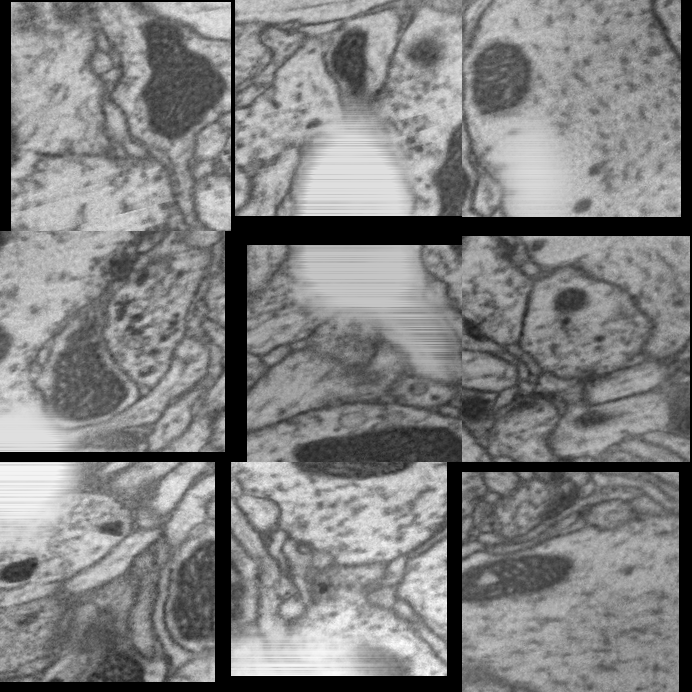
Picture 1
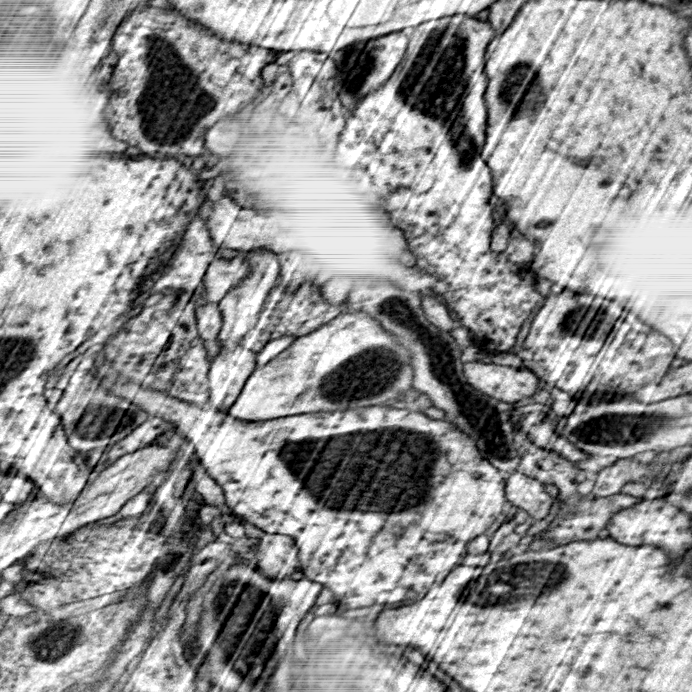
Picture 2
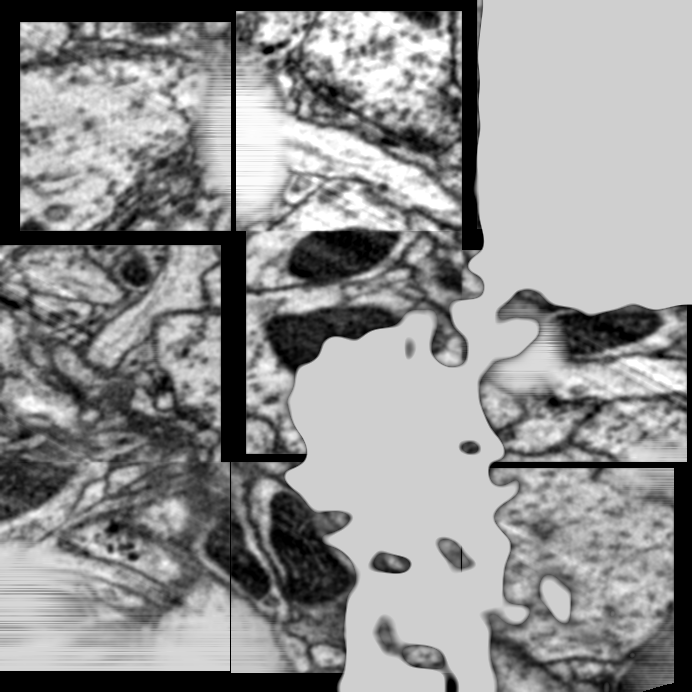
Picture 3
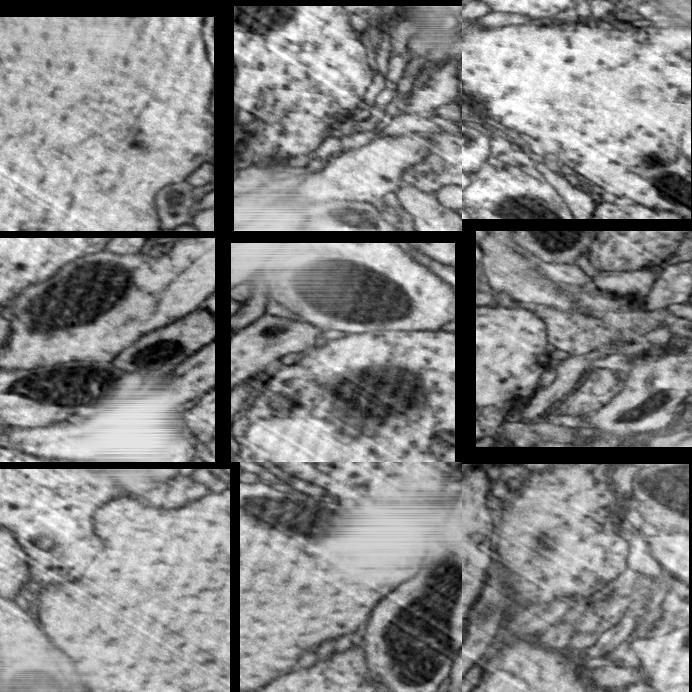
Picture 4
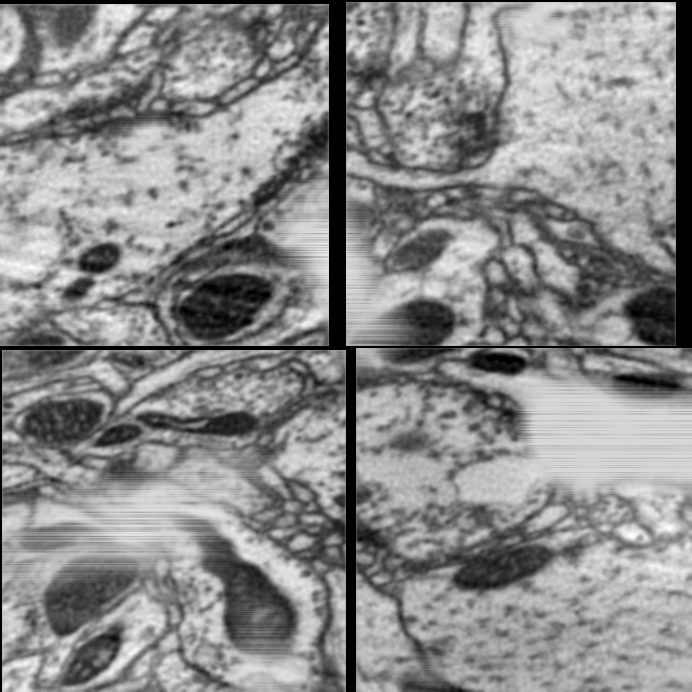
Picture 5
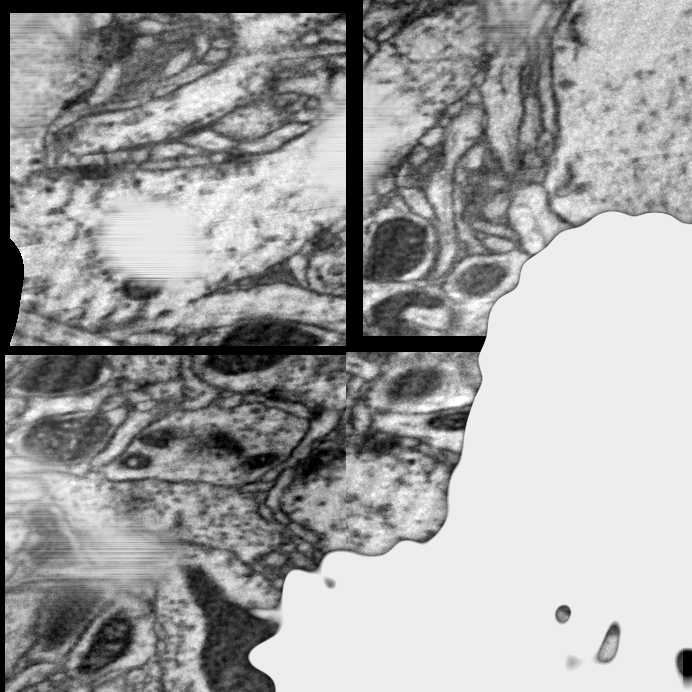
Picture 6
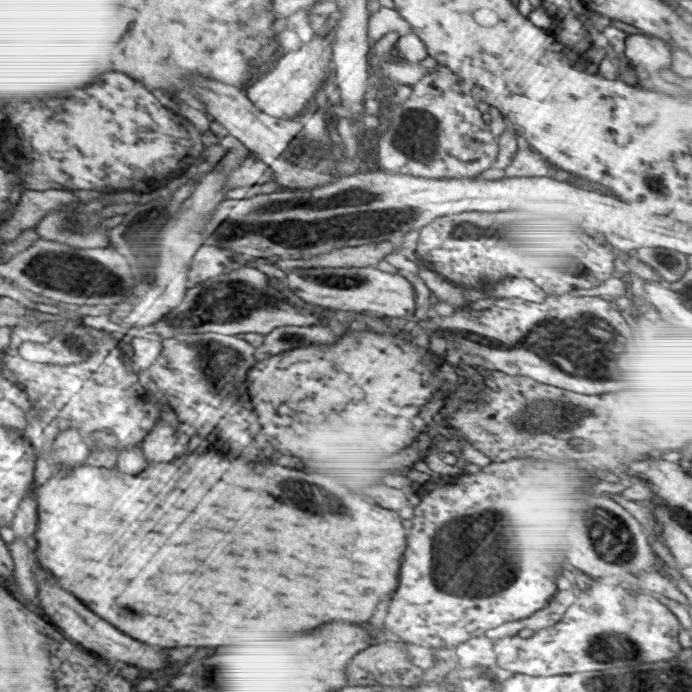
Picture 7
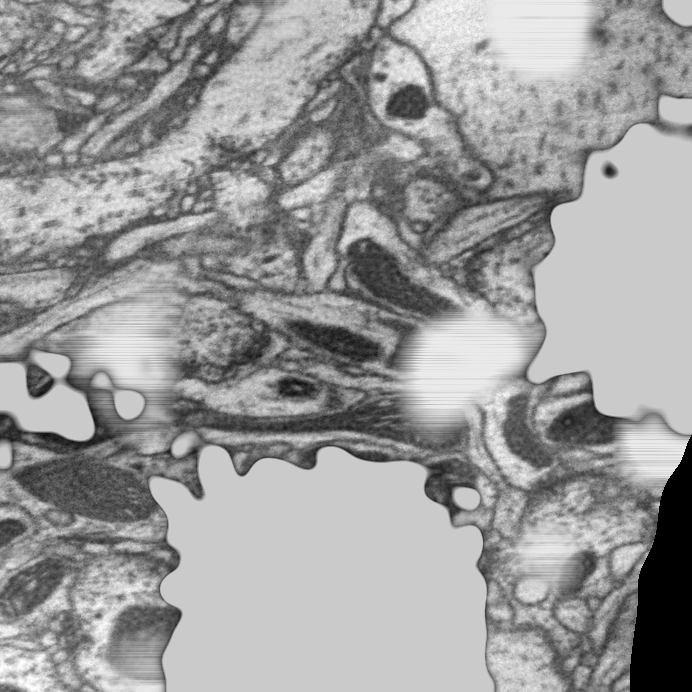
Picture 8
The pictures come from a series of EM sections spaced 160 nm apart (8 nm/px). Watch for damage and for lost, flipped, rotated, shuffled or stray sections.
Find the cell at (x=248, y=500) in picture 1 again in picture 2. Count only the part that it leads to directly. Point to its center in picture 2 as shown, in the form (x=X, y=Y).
(x=279, y=558)

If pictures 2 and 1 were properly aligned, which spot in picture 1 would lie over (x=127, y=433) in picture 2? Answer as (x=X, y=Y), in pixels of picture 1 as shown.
(x=117, y=408)

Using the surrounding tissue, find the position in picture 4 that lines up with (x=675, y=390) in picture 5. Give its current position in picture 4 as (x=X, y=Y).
(x=101, y=369)

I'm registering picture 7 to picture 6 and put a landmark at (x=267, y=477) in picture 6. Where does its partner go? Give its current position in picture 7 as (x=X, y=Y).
(x=501, y=369)

